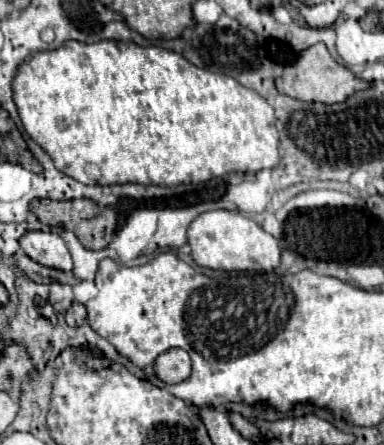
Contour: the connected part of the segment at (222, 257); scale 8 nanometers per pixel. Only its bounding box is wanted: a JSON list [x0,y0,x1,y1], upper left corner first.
[188,210,280,270]

